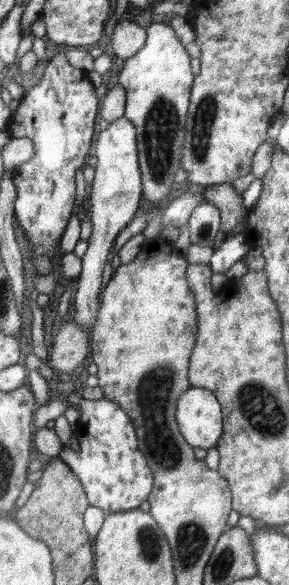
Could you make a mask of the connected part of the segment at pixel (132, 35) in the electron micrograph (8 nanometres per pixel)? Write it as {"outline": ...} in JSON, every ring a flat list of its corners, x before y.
{"outline":[[119,19,111,40,111,48,120,62,132,58,144,47,147,39,146,29,131,20]]}

